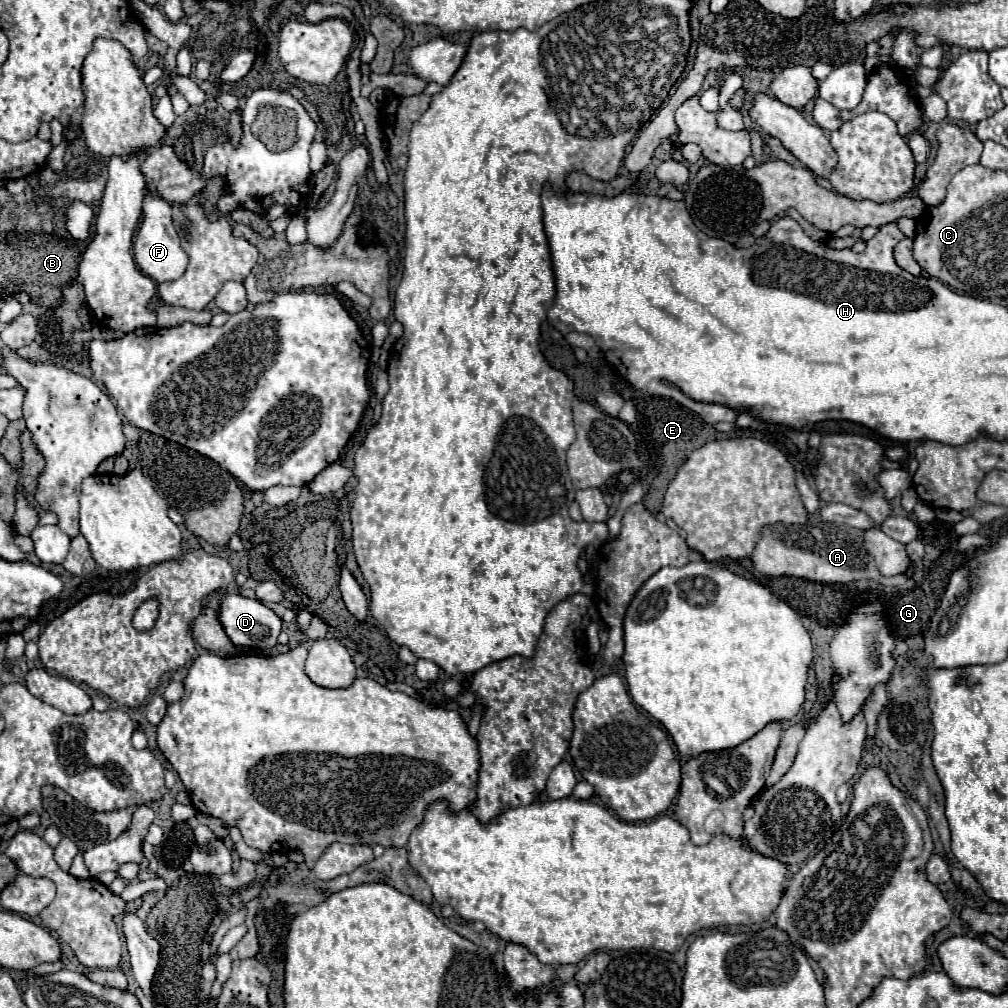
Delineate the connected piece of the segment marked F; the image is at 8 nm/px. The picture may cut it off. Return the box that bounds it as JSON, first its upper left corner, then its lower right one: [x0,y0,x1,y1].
[134,193,188,283]

